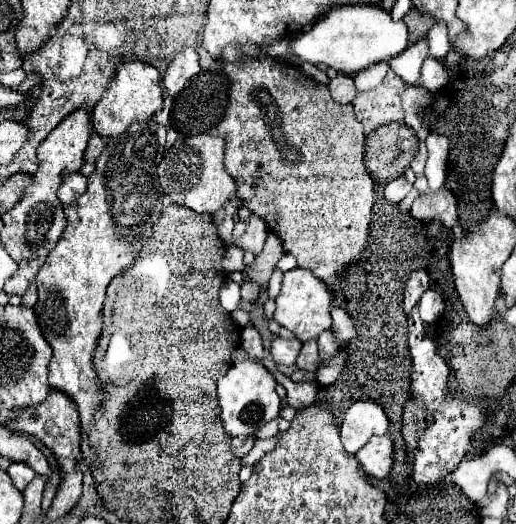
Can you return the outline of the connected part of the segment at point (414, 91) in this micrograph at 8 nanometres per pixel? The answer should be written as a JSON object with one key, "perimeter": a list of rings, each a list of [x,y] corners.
{"perimeter":[[[406,87],[402,93],[402,109],[404,109],[404,121],[408,127],[412,127],[420,141],[428,137],[428,127],[420,121],[422,109],[430,103],[430,93],[424,87]]]}

